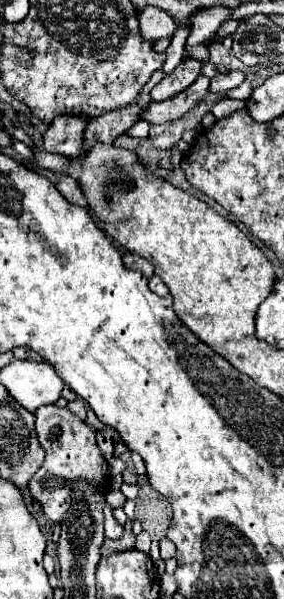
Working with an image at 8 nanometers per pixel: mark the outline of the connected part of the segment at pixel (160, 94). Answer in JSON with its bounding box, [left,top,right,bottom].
[151,60,201,102]

